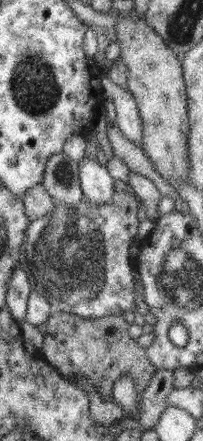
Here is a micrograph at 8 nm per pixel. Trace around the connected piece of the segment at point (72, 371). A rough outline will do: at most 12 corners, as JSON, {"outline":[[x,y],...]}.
{"outline":[[53,313],[40,355],[104,401],[133,375],[143,393],[157,369],[124,315]]}

